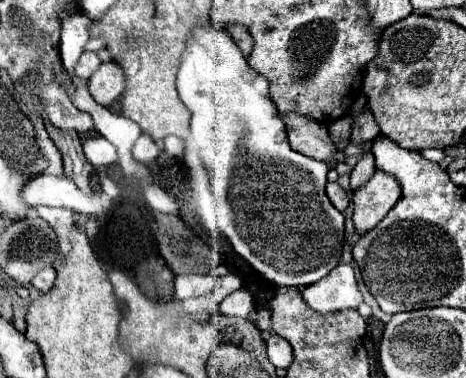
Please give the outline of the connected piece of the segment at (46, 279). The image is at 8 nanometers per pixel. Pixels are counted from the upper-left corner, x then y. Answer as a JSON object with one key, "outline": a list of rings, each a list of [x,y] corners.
{"outline":[[[52,268],[40,270],[40,272],[36,274],[36,278],[32,278],[32,286],[38,288],[40,292],[48,292],[48,290],[52,288],[52,284],[54,284],[54,276],[56,276],[56,272],[54,272]]]}

